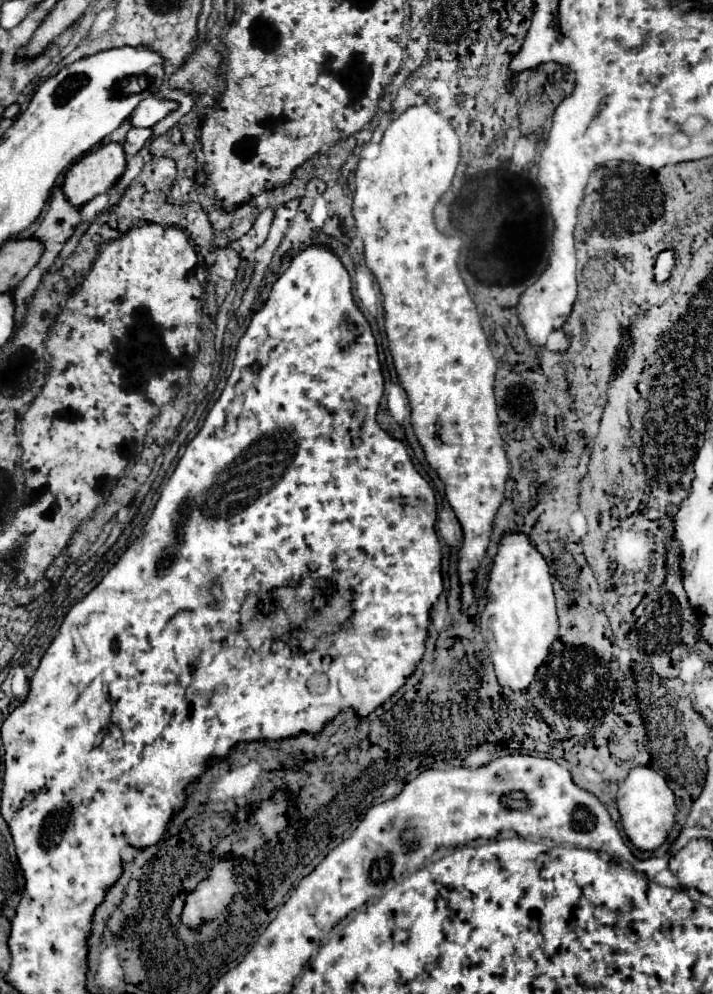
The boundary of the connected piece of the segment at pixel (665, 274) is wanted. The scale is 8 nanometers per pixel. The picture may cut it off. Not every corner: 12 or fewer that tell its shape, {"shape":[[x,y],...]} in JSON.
{"shape":[[663,249],[653,263],[653,277],[665,283],[675,267],[675,249]]}

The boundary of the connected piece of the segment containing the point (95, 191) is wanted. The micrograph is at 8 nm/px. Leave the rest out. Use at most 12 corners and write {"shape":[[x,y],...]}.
{"shape":[[121,143],[85,153],[65,175],[63,191],[83,205],[123,175]]}

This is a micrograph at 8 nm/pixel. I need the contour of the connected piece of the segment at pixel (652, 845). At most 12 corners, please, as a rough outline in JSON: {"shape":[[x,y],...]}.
{"shape":[[637,765],[619,785],[623,831],[655,851],[675,823],[667,779]]}

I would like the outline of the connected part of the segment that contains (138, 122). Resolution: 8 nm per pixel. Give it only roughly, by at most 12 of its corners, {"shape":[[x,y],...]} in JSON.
{"shape":[[151,95],[137,105],[133,127],[153,127],[179,101]]}

